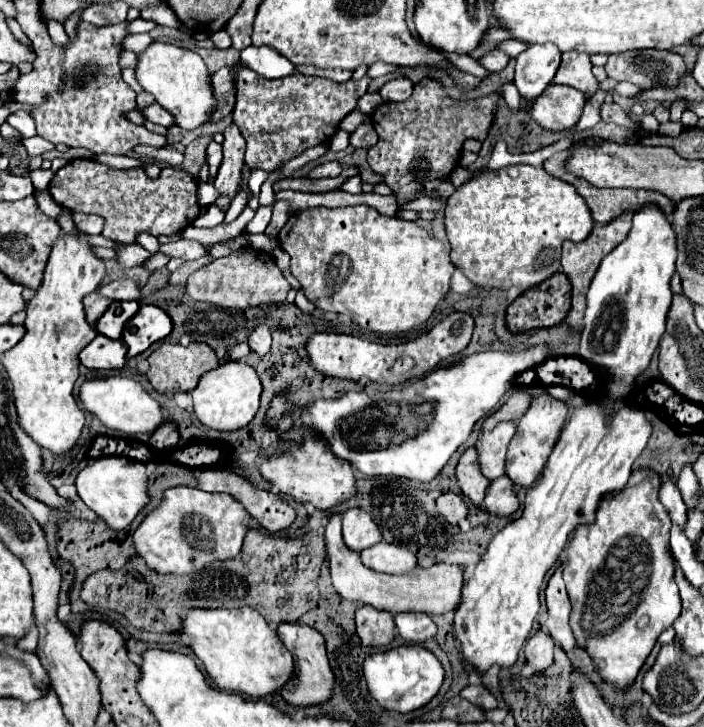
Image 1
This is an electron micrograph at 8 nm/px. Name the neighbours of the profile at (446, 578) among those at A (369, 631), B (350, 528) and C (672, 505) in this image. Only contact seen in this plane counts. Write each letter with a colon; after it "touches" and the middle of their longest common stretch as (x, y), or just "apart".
A: touches (378, 608)
B: touches (343, 538)
C: apart

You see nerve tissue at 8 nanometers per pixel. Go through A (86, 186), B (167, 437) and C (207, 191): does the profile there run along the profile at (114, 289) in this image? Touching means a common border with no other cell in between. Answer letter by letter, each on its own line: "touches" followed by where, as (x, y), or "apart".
A: apart
B: apart
C: apart

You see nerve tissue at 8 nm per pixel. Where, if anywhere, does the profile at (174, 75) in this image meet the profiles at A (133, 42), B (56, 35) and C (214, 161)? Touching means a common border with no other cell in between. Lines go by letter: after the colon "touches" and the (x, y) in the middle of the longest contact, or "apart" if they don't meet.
A: touches (144, 47)
B: apart
C: apart

